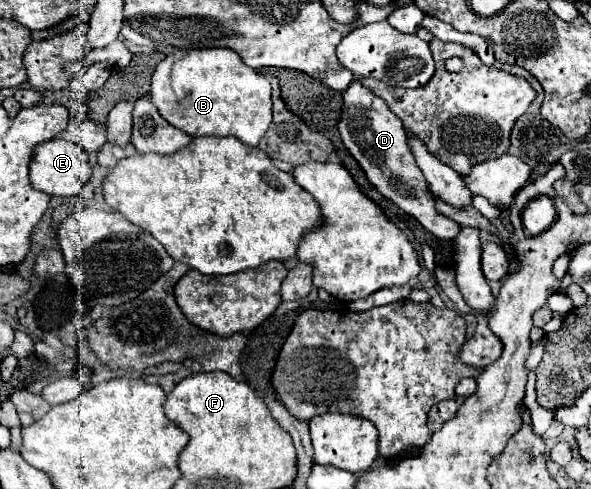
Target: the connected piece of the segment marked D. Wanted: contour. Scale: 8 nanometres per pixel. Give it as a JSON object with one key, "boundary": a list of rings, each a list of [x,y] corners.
{"boundary":[[[355,76],[349,88],[343,92],[343,116],[339,122],[339,134],[349,150],[349,154],[365,170],[369,182],[391,202],[395,202],[403,212],[411,214],[421,222],[431,234],[441,240],[453,240],[461,232],[461,224],[435,212],[435,202],[429,192],[429,184],[423,180],[415,158],[405,142],[405,128],[401,120],[389,110],[389,106],[371,92],[371,88],[361,84],[361,78]]]}

